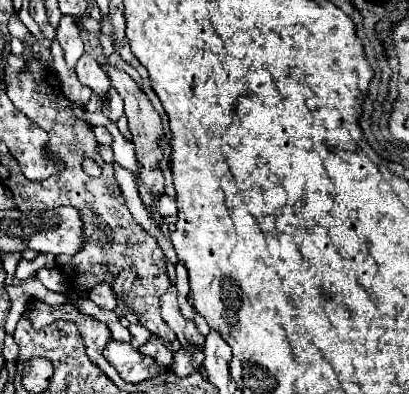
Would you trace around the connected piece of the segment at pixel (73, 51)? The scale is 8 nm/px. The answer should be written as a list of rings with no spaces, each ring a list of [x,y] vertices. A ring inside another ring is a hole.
[[[63,16],[59,22],[59,32],[57,40],[65,52],[65,62],[71,70],[75,70],[75,64],[79,56],[83,54],[83,40],[79,36],[79,28],[71,16]]]

